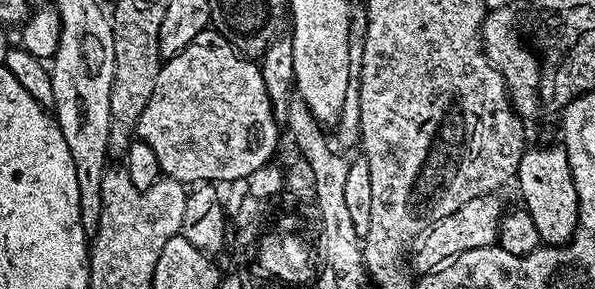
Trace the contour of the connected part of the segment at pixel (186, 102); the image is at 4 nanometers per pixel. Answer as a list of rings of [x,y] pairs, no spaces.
[[[208,28],[202,30],[202,32],[200,32],[193,41],[187,44],[181,52],[166,59],[160,65],[157,80],[154,81],[153,92],[151,92],[150,96],[147,98],[146,106],[138,118],[135,132],[140,141],[149,144],[149,148],[152,148],[153,154],[157,158],[160,173],[164,177],[175,179],[186,186],[202,183],[242,183],[250,174],[255,172],[257,168],[268,165],[268,163],[274,159],[271,157],[274,156],[275,149],[279,146],[279,130],[281,134],[280,123],[278,126],[275,121],[277,121],[277,115],[275,113],[275,109],[271,107],[269,92],[265,92],[265,80],[259,71],[259,62],[240,54],[235,47],[229,44],[229,40],[225,40],[225,36],[221,36],[219,34],[218,30]]]

